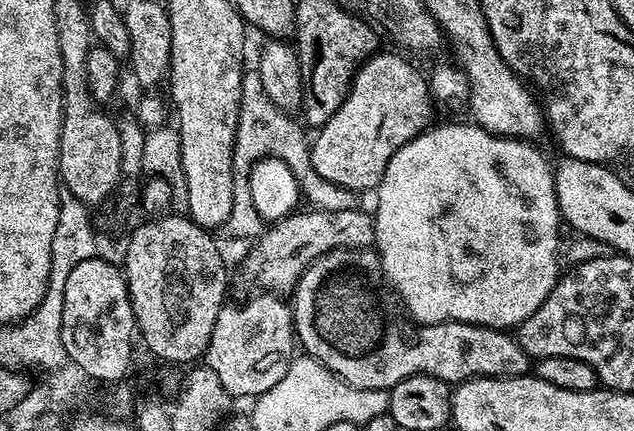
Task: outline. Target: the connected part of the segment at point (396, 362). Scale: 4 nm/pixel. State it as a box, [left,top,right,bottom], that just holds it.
[294,248,533,390]

